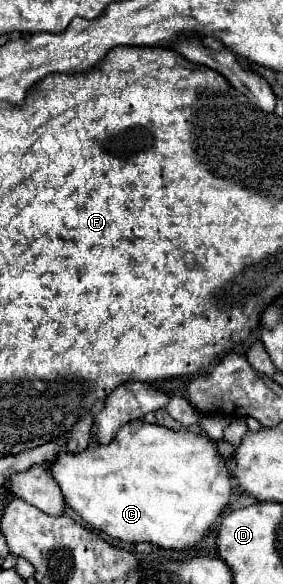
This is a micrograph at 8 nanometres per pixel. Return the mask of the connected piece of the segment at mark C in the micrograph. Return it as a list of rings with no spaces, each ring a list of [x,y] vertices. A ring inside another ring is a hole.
[[[142,419],[124,425],[118,437],[106,447],[92,445],[82,453],[68,453],[64,449],[58,453],[58,461],[54,461],[50,471],[66,503],[98,531],[124,543],[152,543],[172,551],[192,549],[202,543],[214,523],[224,515],[234,495],[230,469],[218,453],[214,439],[192,431],[172,431],[162,425],[150,425]]]

